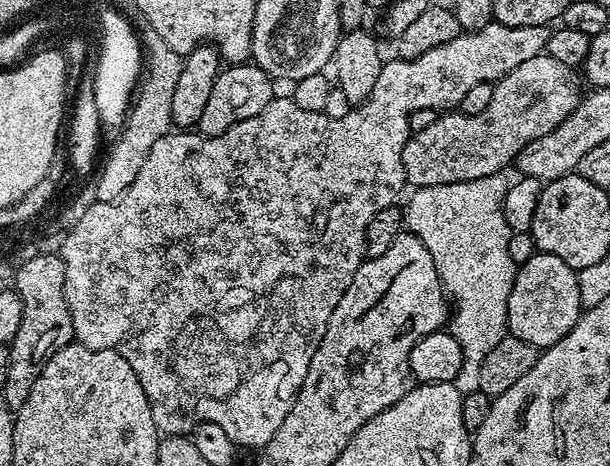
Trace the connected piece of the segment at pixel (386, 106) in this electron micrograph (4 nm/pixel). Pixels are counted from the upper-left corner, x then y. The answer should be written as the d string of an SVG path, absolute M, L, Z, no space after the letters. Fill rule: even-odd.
M494 21L479 31L464 32L455 37L455 41L447 41L447 45L429 49L423 57L390 58L390 63L389 60L382 62L375 89L371 89L363 102L338 120L325 115L324 111L299 109L292 98L277 97L267 105L267 109L263 109L263 113L239 121L222 135L203 135L185 129L159 137L159 141L151 145L151 153L147 153L147 161L143 161L135 181L127 185L124 193L115 201L91 205L75 226L65 232L66 240L59 254L65 270L65 300L71 313L74 340L87 349L111 349L119 353L131 369L135 369L135 377L139 377L139 385L143 385L143 393L147 393L151 417L155 417L155 425L162 436L188 436L200 423L214 423L225 430L238 448L265 447L267 441L275 437L275 429L283 425L283 417L291 413L291 405L295 405L295 397L307 377L311 357L315 357L315 349L319 349L319 341L323 341L323 333L327 333L327 321L331 321L339 297L347 293L347 285L351 285L355 273L367 258L365 234L371 217L375 217L379 209L394 206L401 187L406 186L403 151L411 134L409 115L424 107L456 108L475 85L494 84L507 77L507 73L519 69L523 61L531 61L531 57L542 54L549 33L548 26L512 27Z

